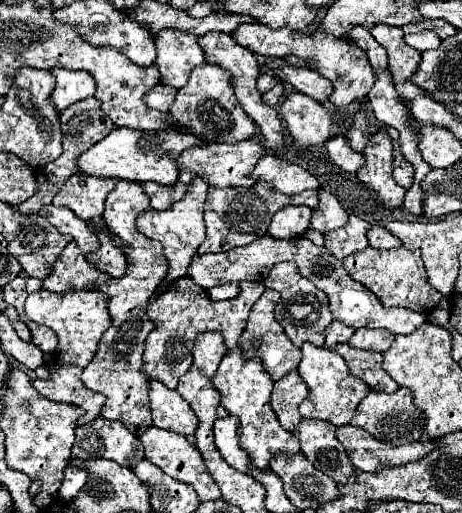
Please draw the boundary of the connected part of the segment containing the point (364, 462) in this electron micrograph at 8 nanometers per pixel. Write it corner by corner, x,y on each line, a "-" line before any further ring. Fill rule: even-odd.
353,425
337,427
337,439
359,471
381,471
385,467
419,461
439,445
437,439
421,439
407,445
387,445

